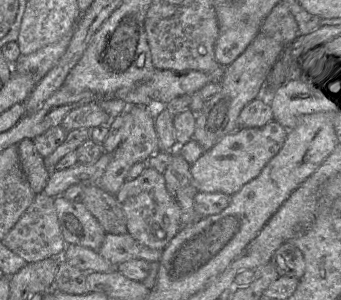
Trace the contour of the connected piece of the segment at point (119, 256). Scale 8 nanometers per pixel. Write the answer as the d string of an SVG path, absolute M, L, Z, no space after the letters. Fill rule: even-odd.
M106 234L98 253L114 267L133 259L142 259L148 263L158 263L162 250L148 248L129 234Z

